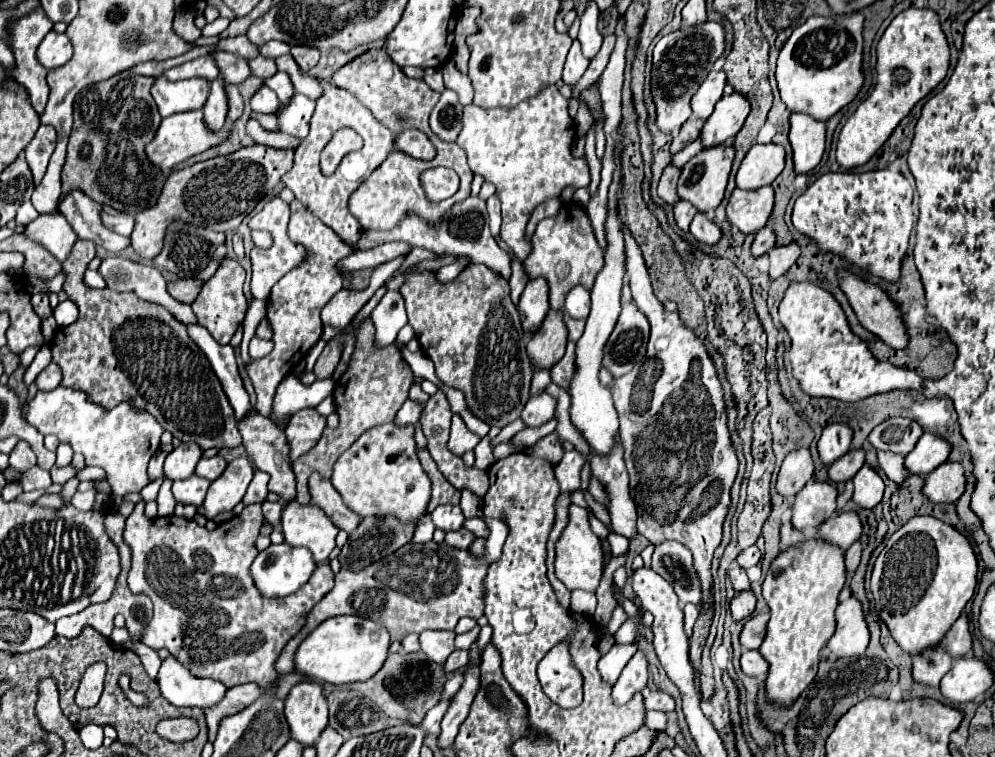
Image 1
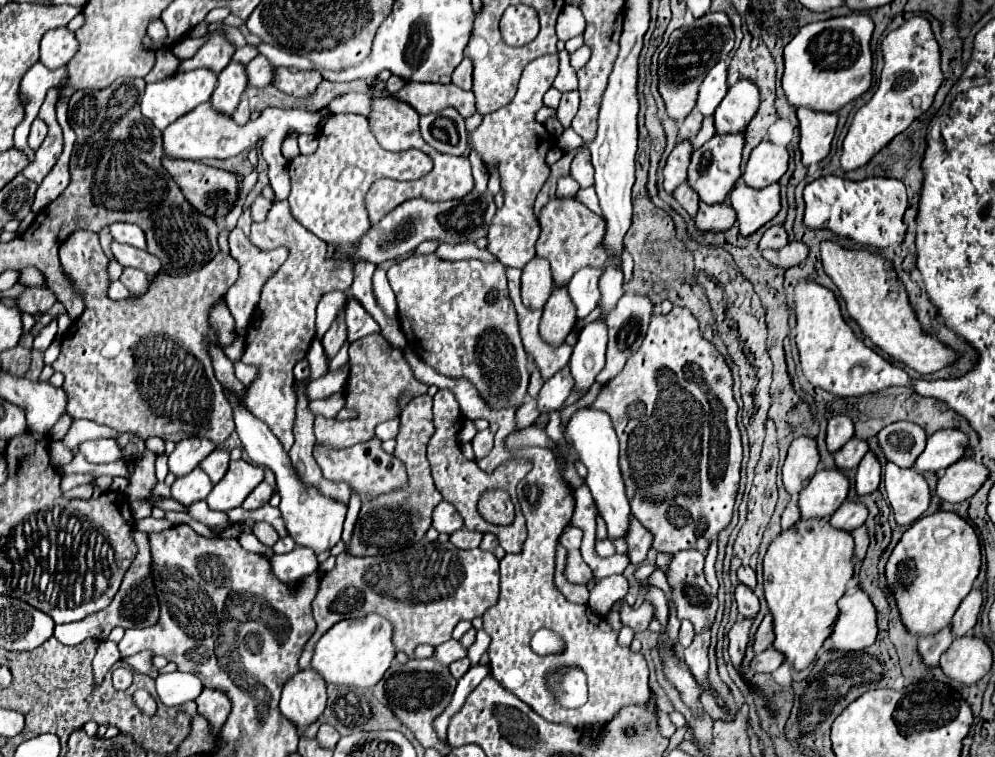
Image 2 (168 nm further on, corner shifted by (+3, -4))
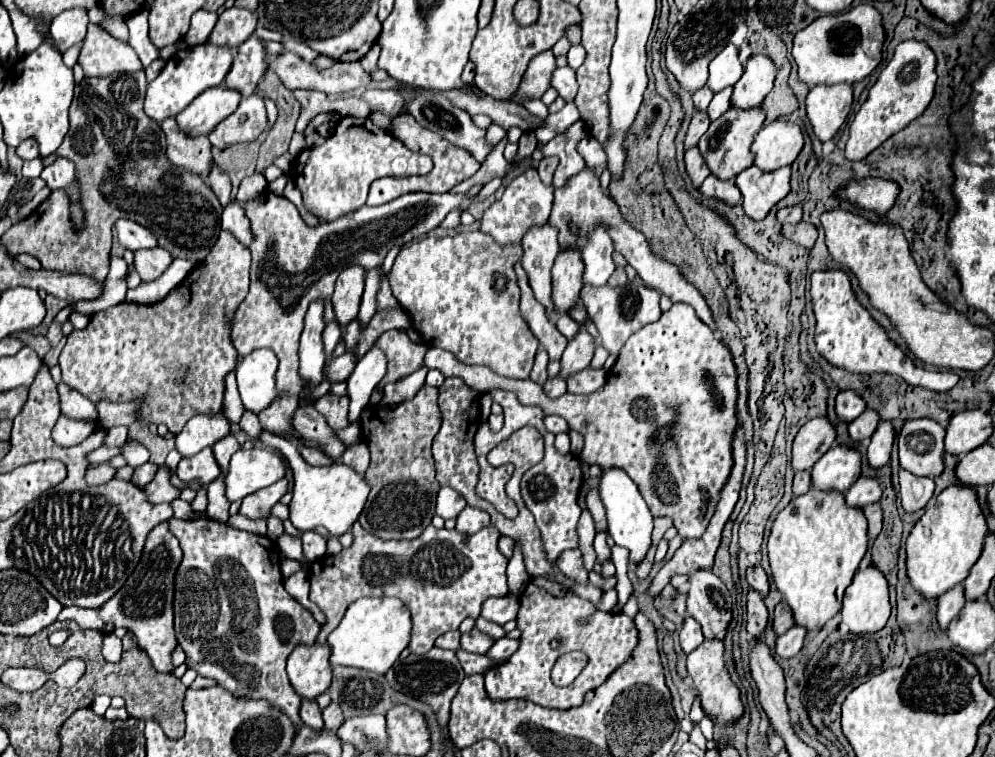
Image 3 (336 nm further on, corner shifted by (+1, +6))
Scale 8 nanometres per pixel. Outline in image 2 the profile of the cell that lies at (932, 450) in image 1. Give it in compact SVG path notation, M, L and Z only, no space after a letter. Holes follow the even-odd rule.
M957 428L939 430L927 438L927 448L917 458L915 468L923 470L923 472L927 472L927 470L937 472L941 468L945 470L963 458L967 444L969 444L969 438L961 430L957 430Z

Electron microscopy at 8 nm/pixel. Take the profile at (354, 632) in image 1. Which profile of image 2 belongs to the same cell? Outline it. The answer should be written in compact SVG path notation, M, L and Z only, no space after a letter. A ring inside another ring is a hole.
M369 614L363 618L341 620L333 628L329 628L327 634L323 634L317 642L311 668L317 668L317 672L325 678L327 684L371 688L383 678L397 654L391 638L393 624L383 616Z

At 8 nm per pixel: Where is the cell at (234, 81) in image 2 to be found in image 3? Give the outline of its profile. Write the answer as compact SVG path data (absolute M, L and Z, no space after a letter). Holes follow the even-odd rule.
M255 36L245 40L233 58L233 66L225 76L225 86L237 90L241 96L251 96L257 88L257 82L267 70L263 42Z

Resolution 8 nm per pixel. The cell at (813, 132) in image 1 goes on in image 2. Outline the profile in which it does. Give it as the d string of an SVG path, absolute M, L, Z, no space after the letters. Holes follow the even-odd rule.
M801 106L801 108L797 108L797 118L801 124L799 148L803 154L803 164L805 166L817 164L831 150L839 114L837 112L819 112L819 110Z

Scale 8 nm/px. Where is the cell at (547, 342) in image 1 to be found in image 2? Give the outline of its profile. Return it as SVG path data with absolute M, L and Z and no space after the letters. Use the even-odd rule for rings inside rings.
M555 286L547 304L543 306L543 318L539 332L549 344L563 344L567 334L575 326L575 306L569 298L567 286Z

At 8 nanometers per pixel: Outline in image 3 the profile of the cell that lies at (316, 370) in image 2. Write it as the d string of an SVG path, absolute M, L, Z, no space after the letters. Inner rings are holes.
M337 322L327 324L325 330L323 330L323 346L325 346L325 354L327 354L327 356L333 354L339 338L341 338L341 328L339 328L339 324L337 324Z

